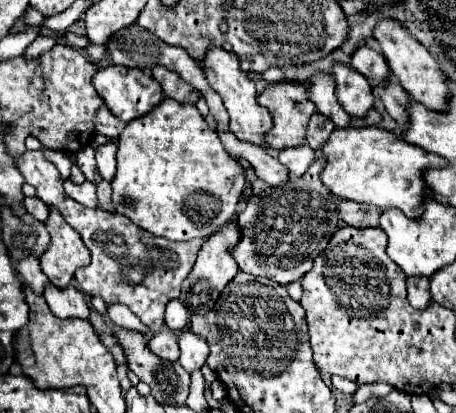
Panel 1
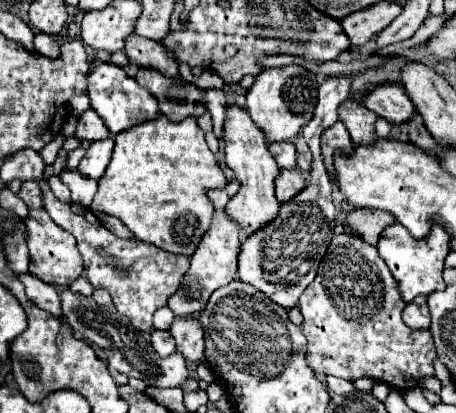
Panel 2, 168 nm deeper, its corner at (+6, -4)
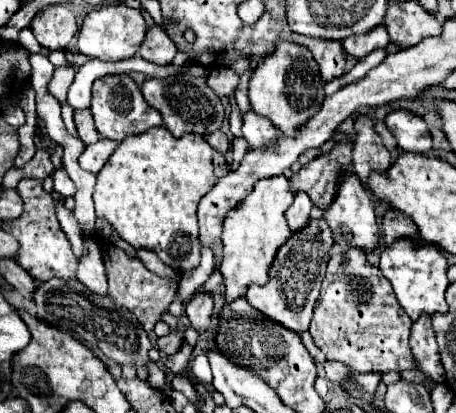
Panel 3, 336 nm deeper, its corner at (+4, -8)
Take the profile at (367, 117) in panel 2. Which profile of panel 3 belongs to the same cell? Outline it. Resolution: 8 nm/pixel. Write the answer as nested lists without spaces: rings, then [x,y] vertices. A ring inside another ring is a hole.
[[[360,116],[356,120],[356,142],[354,142],[352,168],[356,176],[360,178],[360,182],[364,184],[364,188],[368,188],[366,182],[368,182],[370,172],[374,170],[384,172],[390,168],[390,164],[392,164],[390,152],[386,150],[380,136],[376,134],[370,116]]]

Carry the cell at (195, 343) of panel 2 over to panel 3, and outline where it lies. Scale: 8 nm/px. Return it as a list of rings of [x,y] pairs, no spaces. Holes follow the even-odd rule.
[[[198,292],[186,304],[186,316],[190,324],[198,330],[198,334],[204,334],[208,330],[212,312],[214,312],[214,300],[208,292]]]

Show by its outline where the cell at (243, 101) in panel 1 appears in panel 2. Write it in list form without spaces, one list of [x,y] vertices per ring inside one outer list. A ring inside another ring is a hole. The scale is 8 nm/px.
[[[238,104],[226,106],[226,120],[224,120],[224,144],[226,144],[226,164],[234,170],[236,180],[240,182],[238,194],[228,202],[228,214],[242,226],[242,238],[250,236],[252,232],[266,226],[278,212],[280,204],[274,196],[274,178],[280,174],[274,156],[268,152],[264,132],[254,124],[244,108]]]

